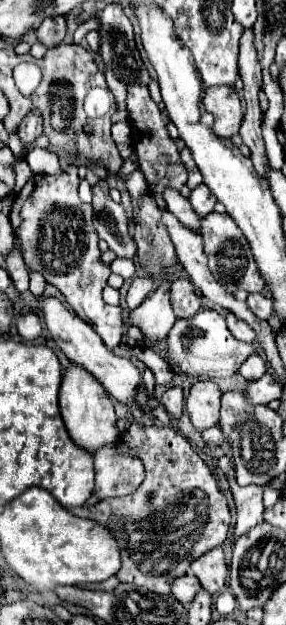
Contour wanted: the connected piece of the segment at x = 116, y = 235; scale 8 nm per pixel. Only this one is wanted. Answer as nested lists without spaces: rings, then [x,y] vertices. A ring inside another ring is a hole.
[[[101,180],[93,188],[93,210],[99,238],[105,240],[119,258],[135,258],[137,246],[129,232],[129,214],[111,200],[107,180]]]

